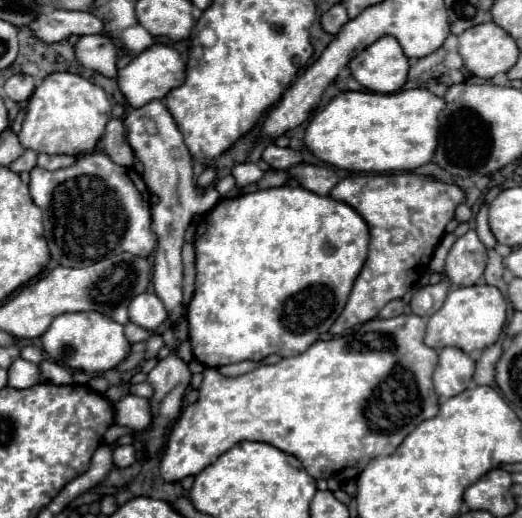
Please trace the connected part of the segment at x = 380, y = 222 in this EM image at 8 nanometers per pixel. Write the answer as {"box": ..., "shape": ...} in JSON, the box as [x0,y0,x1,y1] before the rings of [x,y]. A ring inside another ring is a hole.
{"box":[329,173,465,335],"shape":[[[417,173],[351,175],[331,189],[331,197],[351,205],[369,225],[369,257],[351,289],[347,307],[329,329],[339,335],[349,327],[371,321],[393,299],[401,299],[425,273],[447,223],[455,217],[457,205],[465,203],[465,191],[457,185]]]}

